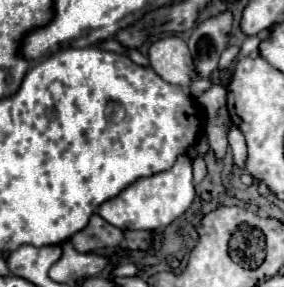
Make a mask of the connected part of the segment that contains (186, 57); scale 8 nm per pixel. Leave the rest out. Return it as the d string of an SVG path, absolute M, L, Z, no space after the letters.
M179 36L157 40L149 48L149 62L151 68L169 84L187 90L189 82L193 82L193 56Z

